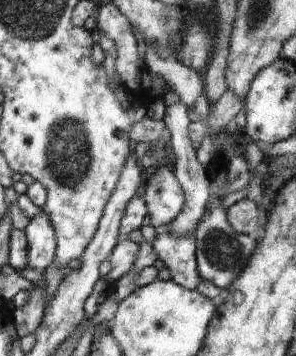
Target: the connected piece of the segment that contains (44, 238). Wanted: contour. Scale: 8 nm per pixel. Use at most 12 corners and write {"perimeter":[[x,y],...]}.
{"perimeter":[[41,211],[24,231],[28,266],[43,273],[55,256],[54,223]]}

